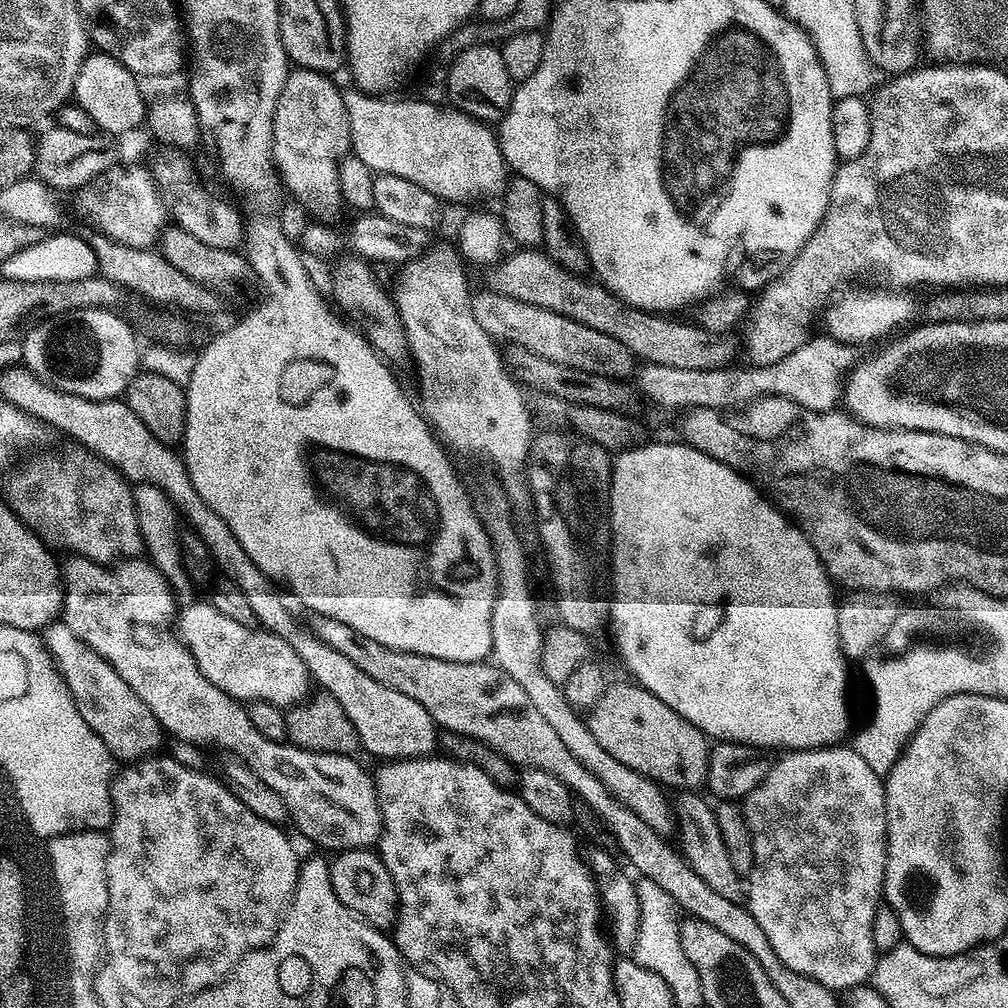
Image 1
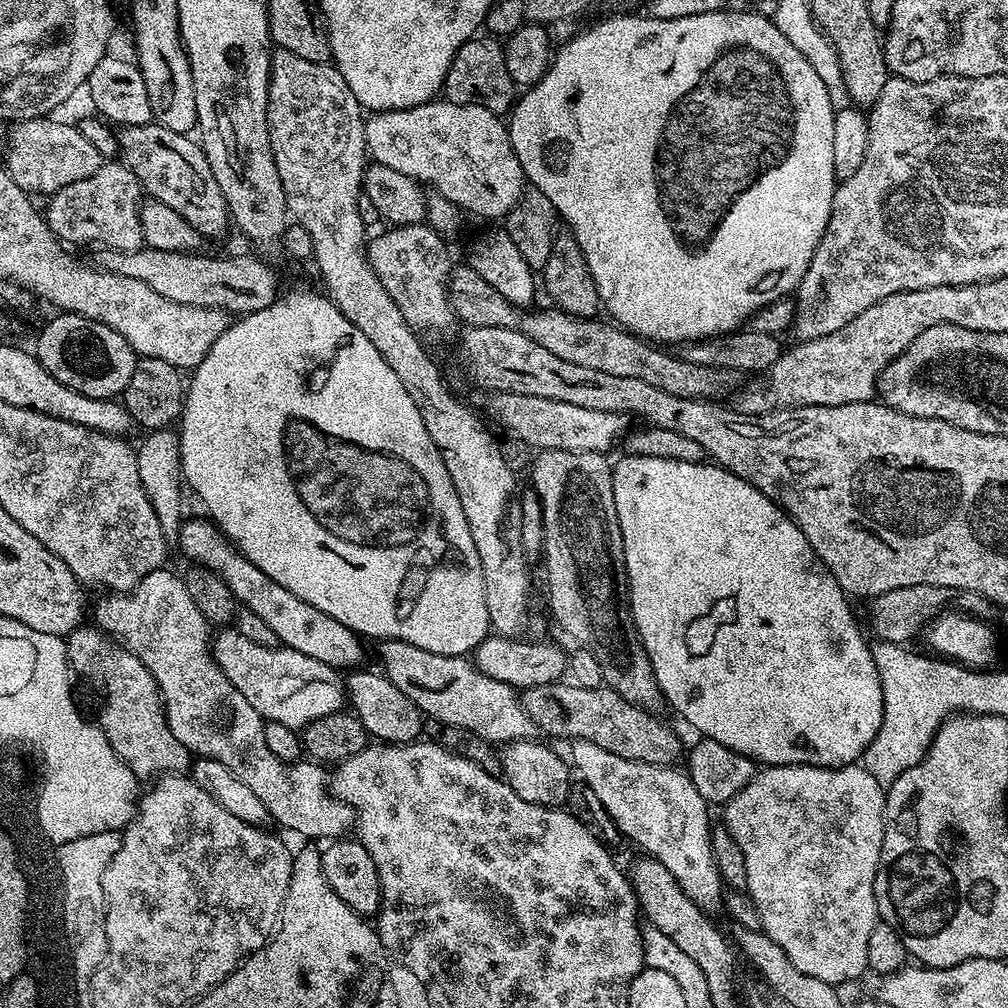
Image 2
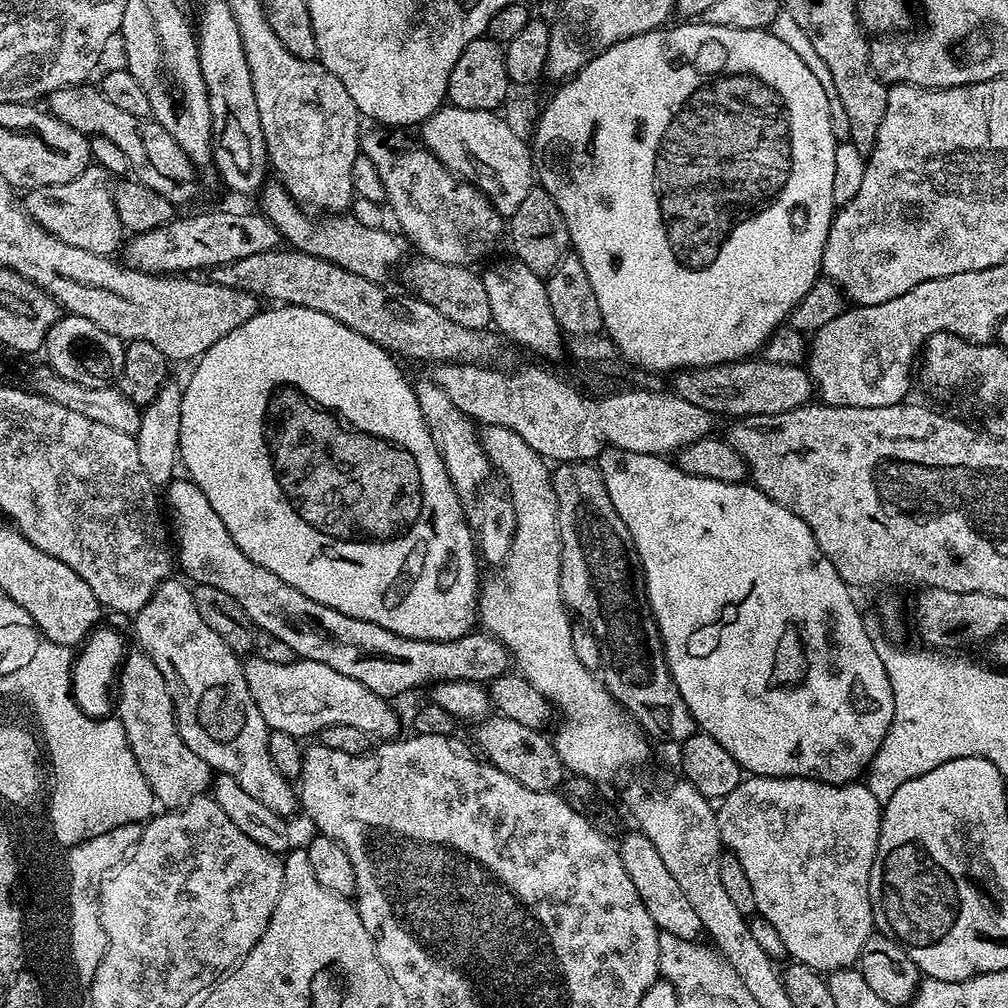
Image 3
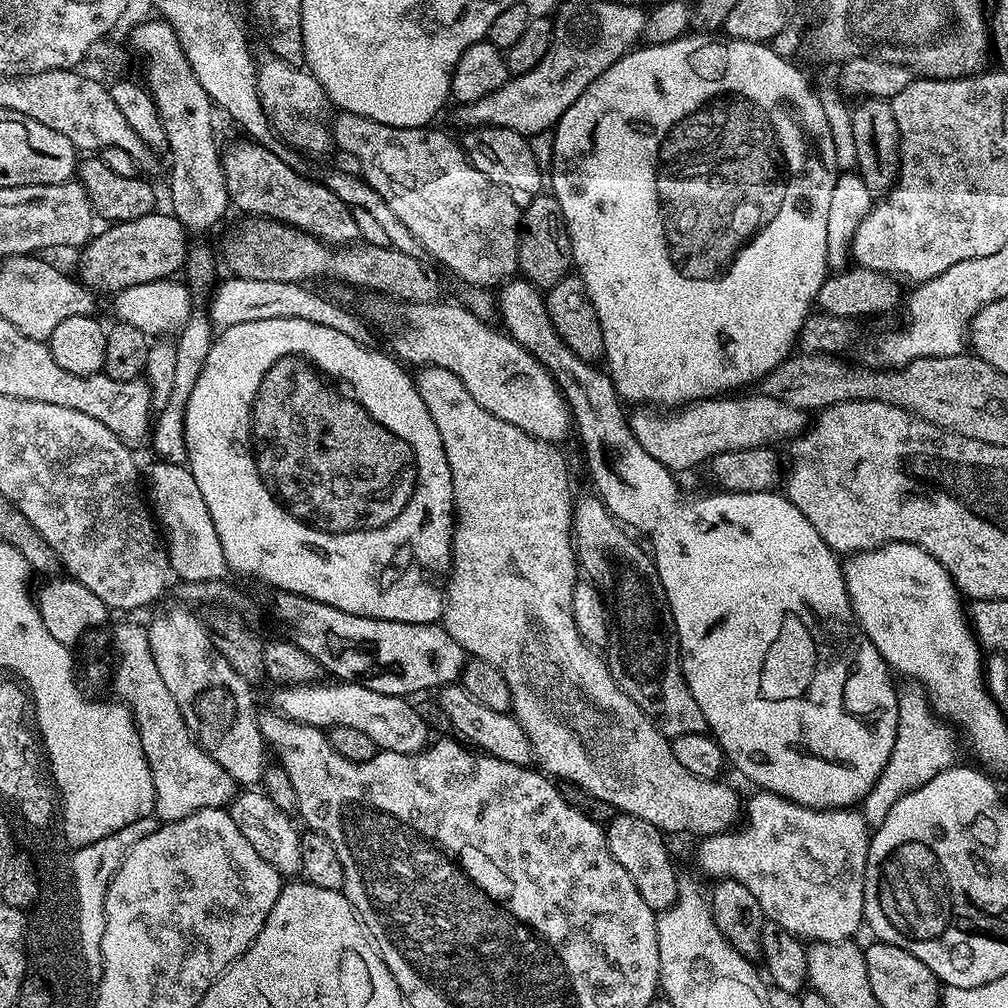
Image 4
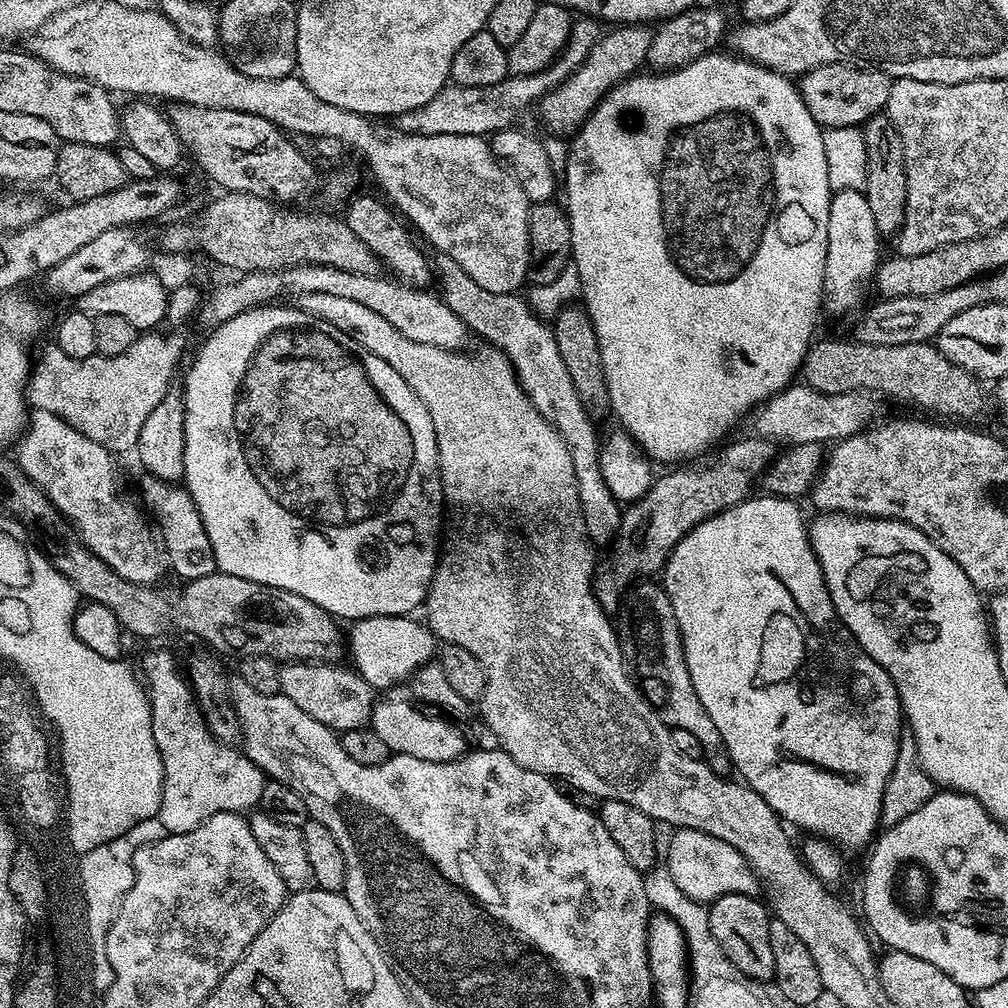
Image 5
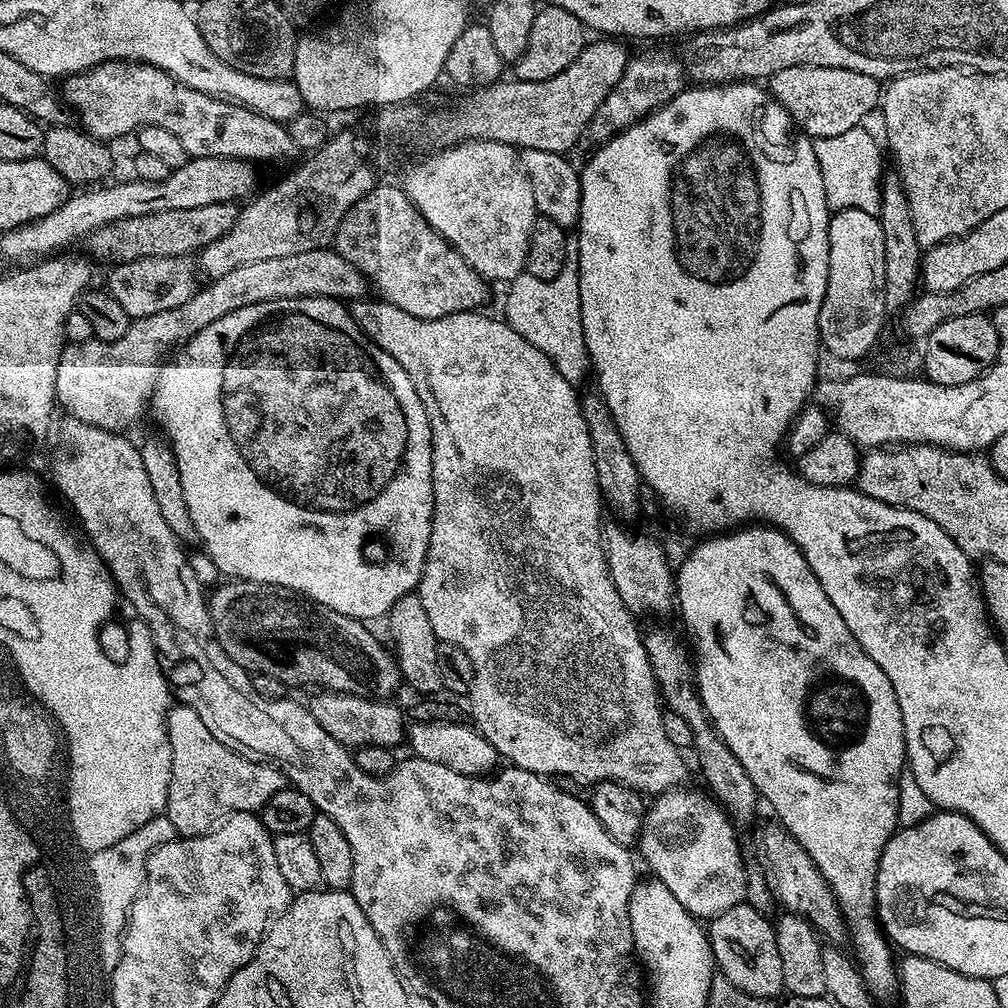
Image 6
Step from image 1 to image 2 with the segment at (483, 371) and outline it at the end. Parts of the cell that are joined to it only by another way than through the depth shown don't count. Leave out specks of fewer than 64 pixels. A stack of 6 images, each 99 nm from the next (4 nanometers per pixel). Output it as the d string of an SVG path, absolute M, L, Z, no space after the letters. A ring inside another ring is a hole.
M427 222L392 226L381 236L367 241L366 255L372 263L374 274L378 274L378 282L386 286L386 294L394 298L398 310L402 310L402 318L417 333L448 332L452 324L457 323L452 303L448 301L448 285L454 261L448 257L448 248L444 245L445 237L434 231Z

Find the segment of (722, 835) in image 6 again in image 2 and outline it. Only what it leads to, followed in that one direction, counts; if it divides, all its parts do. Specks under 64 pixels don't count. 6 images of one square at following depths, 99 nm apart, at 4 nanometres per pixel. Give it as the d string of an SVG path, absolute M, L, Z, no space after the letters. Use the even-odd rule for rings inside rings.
M859 763L847 764L841 768L819 768L818 766L806 766L805 764L774 764L764 766L756 773L756 777L734 798L730 798L723 805L723 827L728 829L734 842L742 849L746 857L746 889L749 896L756 903L756 909L760 915L760 928L782 950L786 950L786 958L802 970L802 974L810 974L813 978L822 978L822 982L843 986L847 980L856 980L863 972L869 971L868 959L866 958L866 946L870 946L870 930L878 922L876 915L876 899L874 898L874 878L878 874L880 855L882 854L882 842L884 841L884 798L886 795L885 785L878 783L874 774L870 774Z

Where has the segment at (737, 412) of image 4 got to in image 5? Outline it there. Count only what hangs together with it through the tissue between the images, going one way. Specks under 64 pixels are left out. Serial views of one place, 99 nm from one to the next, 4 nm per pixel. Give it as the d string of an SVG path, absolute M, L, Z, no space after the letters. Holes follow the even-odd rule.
M803 382L791 386L771 396L751 413L752 432L763 440L783 442L785 445L818 444L821 442L839 442L847 436L865 431L873 423L877 401L863 391L846 394L826 394L809 388Z

